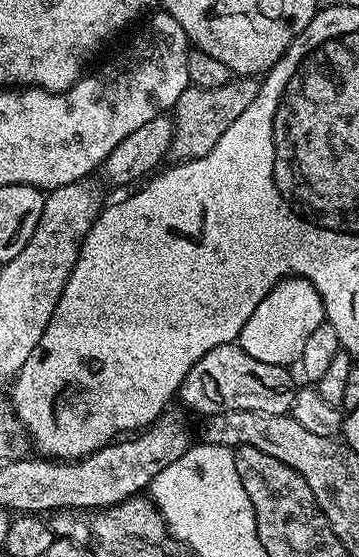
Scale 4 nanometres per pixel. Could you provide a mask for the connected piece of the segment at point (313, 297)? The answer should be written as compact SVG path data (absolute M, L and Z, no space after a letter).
M288 276L285 280L277 281L273 290L269 290L269 294L257 302L257 310L249 314L249 322L241 326L237 343L246 354L260 362L272 366L295 366L301 358L301 350L305 350L309 334L313 334L313 330L324 322L323 299L318 290L305 278Z

